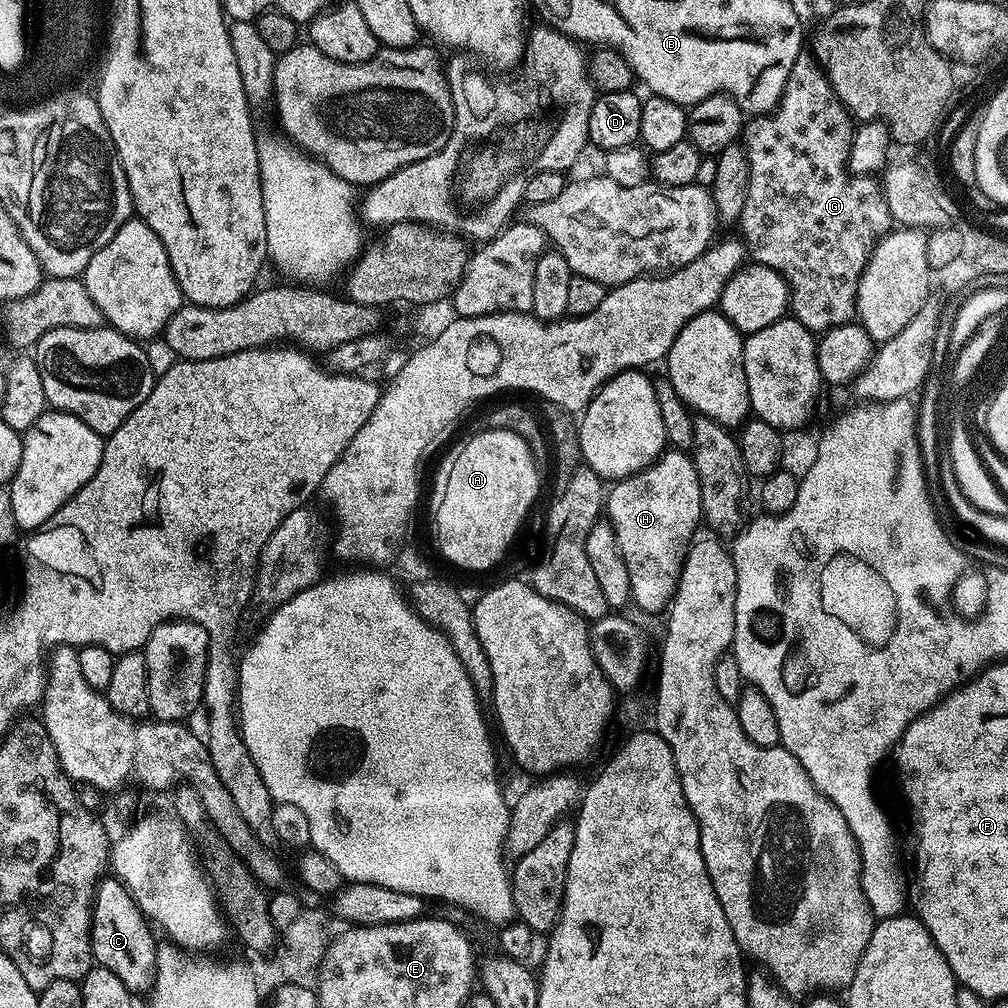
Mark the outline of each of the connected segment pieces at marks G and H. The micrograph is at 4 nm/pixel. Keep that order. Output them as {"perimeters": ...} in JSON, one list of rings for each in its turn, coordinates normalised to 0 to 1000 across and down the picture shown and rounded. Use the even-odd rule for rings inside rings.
{"perimeters":[[[[796,50],[784,69],[784,77],[780,77],[780,85],[776,97],[764,111],[759,111],[756,115],[745,116],[739,122],[736,132],[736,146],[742,165],[744,167],[744,185],[740,188],[740,204],[736,204],[736,212],[732,219],[733,233],[738,239],[741,253],[749,261],[759,262],[761,266],[766,266],[770,271],[782,281],[784,291],[784,310],[788,316],[796,323],[800,323],[807,331],[816,331],[823,325],[830,325],[833,321],[840,321],[849,313],[849,293],[855,272],[861,263],[861,257],[865,255],[865,250],[869,243],[886,229],[887,219],[883,212],[883,204],[877,195],[877,188],[872,178],[865,175],[846,175],[841,170],[841,151],[845,147],[845,132],[847,130],[847,119],[837,102],[829,95],[829,90],[825,88],[825,82],[821,80],[817,73],[817,68],[813,66],[809,55],[805,51]]],[[[679,446],[660,447],[643,464],[610,477],[601,488],[601,512],[609,522],[609,530],[621,558],[621,569],[625,569],[626,598],[632,599],[639,607],[658,608],[671,588],[683,541],[691,531],[690,523],[696,520],[692,468],[688,466],[686,451]]]]}

